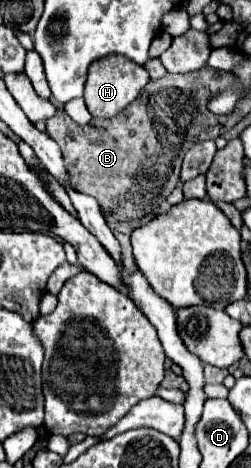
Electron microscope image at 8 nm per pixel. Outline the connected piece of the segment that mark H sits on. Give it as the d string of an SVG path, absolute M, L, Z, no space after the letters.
M111 54L109 58L101 58L93 62L93 66L89 66L89 76L85 82L83 98L91 116L113 118L141 94L147 82L149 82L149 74L143 66L129 62L129 58L121 58L119 54Z

